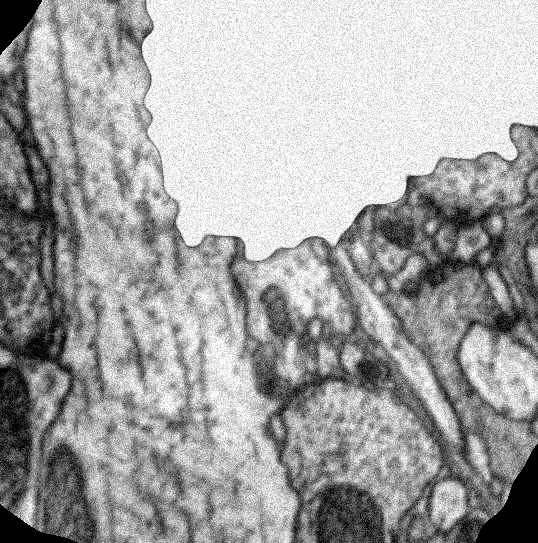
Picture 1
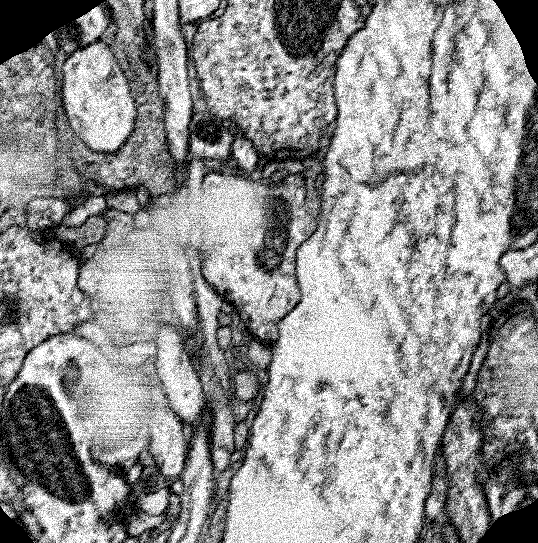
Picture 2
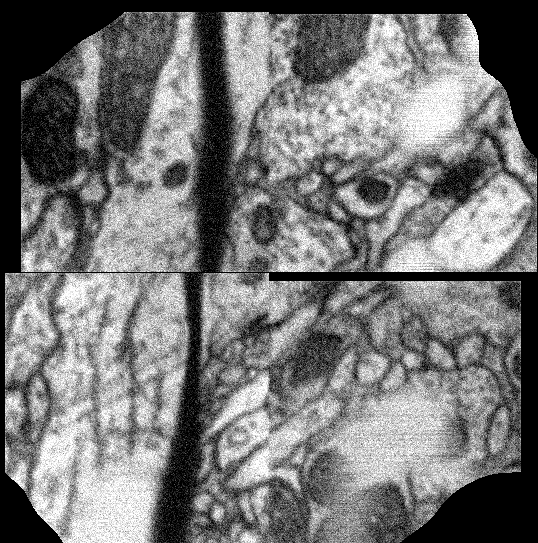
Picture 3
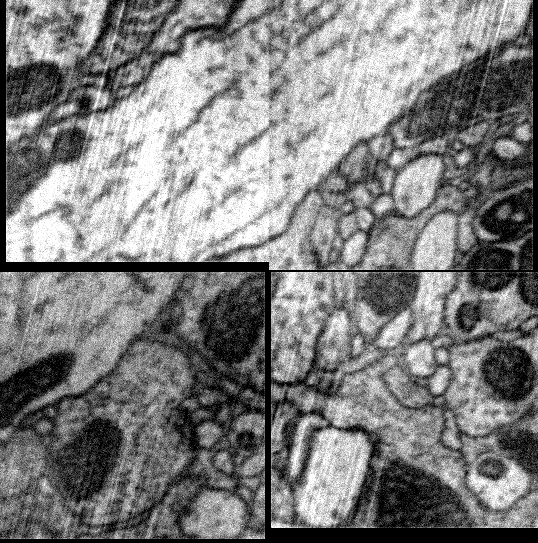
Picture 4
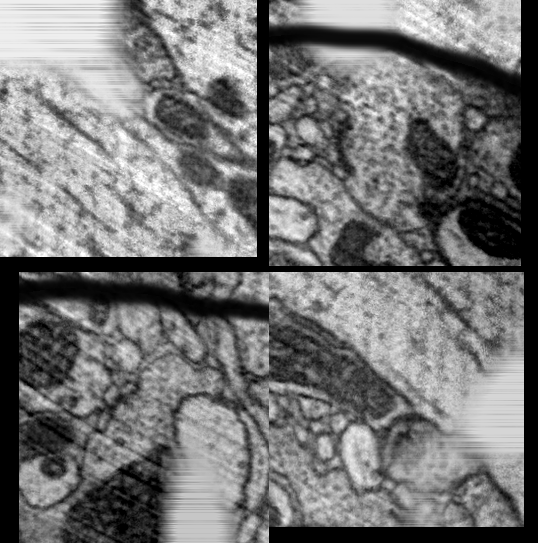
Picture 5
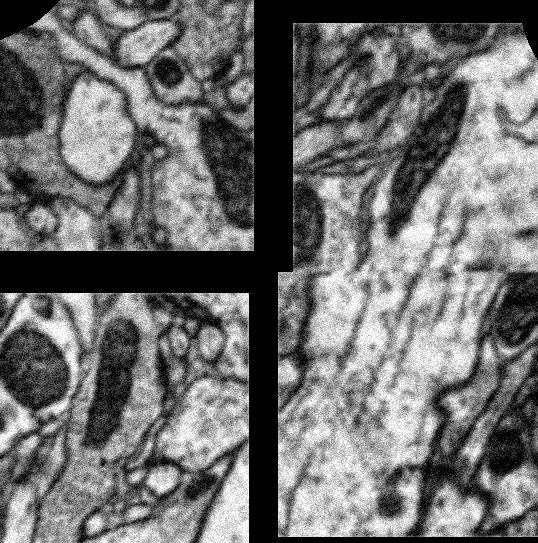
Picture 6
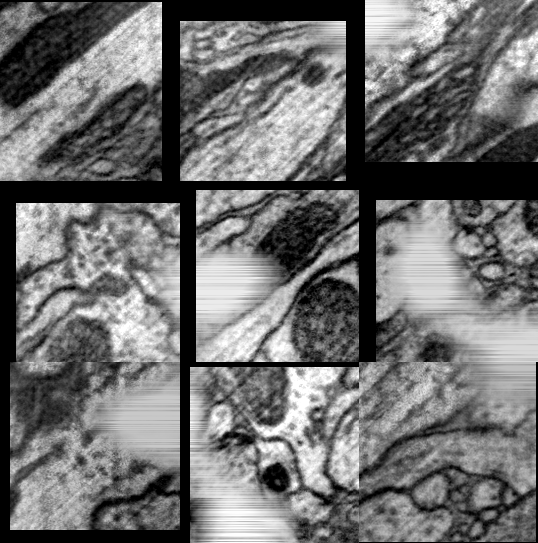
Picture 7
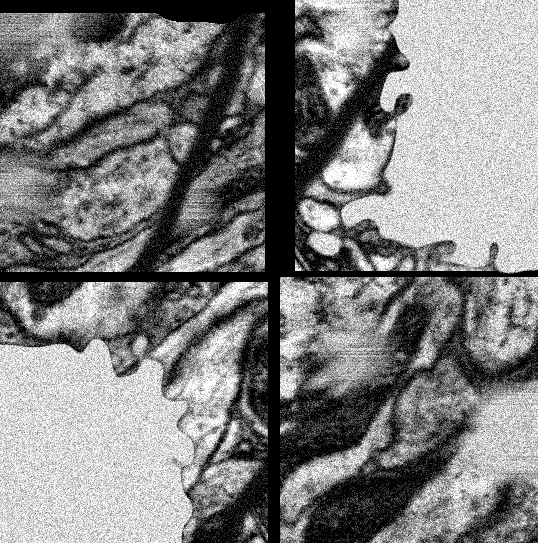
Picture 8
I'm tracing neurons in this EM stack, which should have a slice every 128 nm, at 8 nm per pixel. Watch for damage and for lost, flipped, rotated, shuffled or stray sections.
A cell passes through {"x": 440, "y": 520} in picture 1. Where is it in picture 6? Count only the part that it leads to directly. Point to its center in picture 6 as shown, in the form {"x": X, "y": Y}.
{"x": 137, "y": 47}

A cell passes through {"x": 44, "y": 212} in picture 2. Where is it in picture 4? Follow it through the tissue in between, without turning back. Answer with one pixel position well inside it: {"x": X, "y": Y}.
{"x": 452, "y": 437}

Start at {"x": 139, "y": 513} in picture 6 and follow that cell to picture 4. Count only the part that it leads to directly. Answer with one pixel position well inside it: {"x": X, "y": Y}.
{"x": 473, "y": 136}

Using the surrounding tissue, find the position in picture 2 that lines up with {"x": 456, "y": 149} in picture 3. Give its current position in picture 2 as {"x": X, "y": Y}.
{"x": 156, "y": 56}

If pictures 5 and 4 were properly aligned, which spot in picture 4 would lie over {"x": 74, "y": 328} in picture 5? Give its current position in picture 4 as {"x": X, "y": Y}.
{"x": 488, "y": 347}

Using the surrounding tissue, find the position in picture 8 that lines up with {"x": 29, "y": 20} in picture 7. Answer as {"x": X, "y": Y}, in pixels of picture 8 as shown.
{"x": 338, "y": 482}

